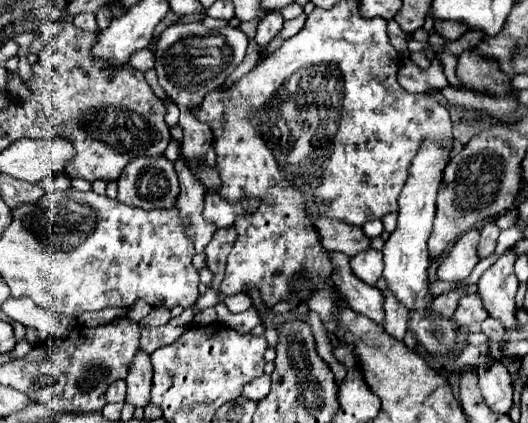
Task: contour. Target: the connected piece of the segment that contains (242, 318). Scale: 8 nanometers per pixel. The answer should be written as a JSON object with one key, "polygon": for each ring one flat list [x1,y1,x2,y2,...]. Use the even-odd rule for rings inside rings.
{"polygon":[[218,302,216,304,216,312,218,312,218,322,236,330,236,332,244,332,248,334,254,326,260,324,260,318,258,318,258,312,256,310,246,310,246,312,240,312,240,314,232,314,224,302]]}

